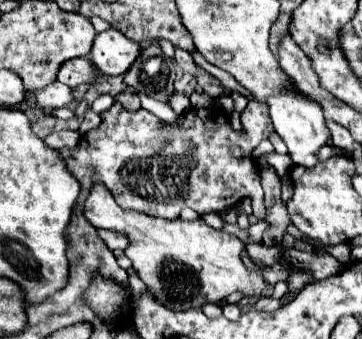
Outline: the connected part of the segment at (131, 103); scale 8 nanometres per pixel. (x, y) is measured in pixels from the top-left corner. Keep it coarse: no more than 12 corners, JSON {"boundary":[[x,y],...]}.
{"boundary":[[118,94],[116,100],[130,112],[140,110],[138,94]]}

